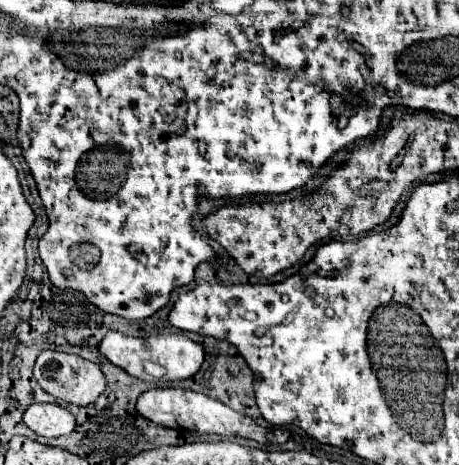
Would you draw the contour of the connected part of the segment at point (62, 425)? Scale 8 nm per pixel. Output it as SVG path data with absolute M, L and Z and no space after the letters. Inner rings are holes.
M34 403L24 411L22 421L42 437L70 435L76 427L74 415L56 403Z

